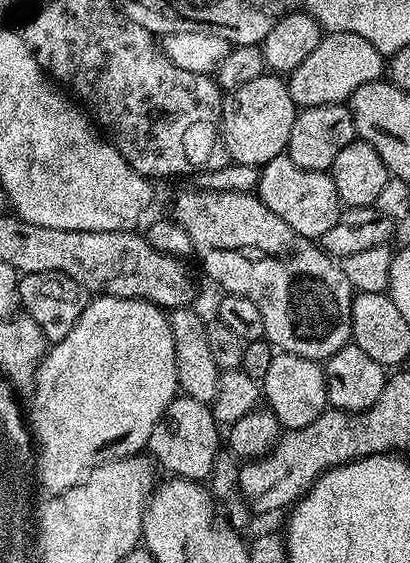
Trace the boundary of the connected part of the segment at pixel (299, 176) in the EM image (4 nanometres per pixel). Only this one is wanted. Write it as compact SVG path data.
M286 153L273 157L273 161L261 168L257 194L264 205L289 225L289 229L306 239L317 241L331 226L337 225L341 204L337 185L333 185L330 174L301 169L301 165L293 165Z

